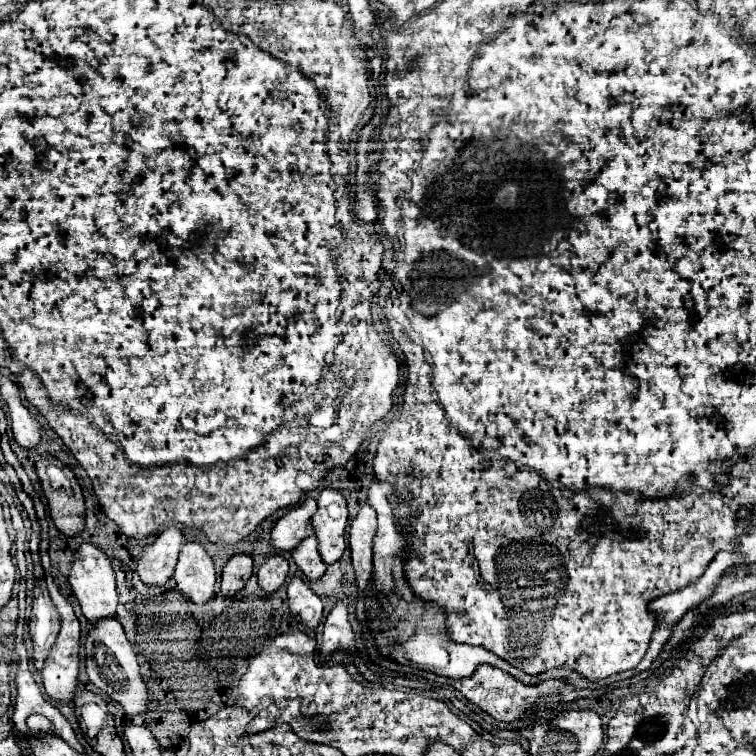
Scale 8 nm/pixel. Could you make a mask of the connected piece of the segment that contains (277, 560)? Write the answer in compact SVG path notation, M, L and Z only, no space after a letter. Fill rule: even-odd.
M271 556L257 572L257 578L259 578L259 586L261 590L265 590L267 594L275 592L277 588L283 586L285 578L287 578L287 572L289 572L289 564L285 558L281 556Z

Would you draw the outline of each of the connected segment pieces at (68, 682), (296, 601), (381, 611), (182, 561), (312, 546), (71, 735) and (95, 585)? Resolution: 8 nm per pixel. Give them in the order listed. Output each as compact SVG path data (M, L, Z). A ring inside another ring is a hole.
M73 612L61 614L61 632L41 672L45 692L55 702L73 702L79 682L81 626Z
M297 576L287 586L287 598L289 598L287 602L289 602L289 610L291 610L293 618L297 622L305 624L307 628L315 630L323 616L321 598Z
M373 480L373 486L369 488L369 506L377 512L377 534L373 544L373 584L367 592L367 616L369 616L369 630L373 632L375 646L381 656L413 666L419 670L427 670L439 676L447 678L471 678L481 664L489 664L493 668L503 670L505 674L511 674L519 682L529 682L531 678L525 676L525 672L519 672L519 668L513 668L509 662L501 660L493 652L481 648L481 646L467 646L467 644L453 644L453 640L445 634L445 614L437 612L433 604L417 600L405 580L403 572L403 554L407 550L405 538L399 534L393 508L389 506L387 494L391 492L389 484L381 484L379 480ZM395 646L395 648L389 648Z
M185 542L175 568L177 588L195 604L205 604L213 596L215 568L211 556L199 542Z
M315 536L305 538L301 546L293 550L293 560L301 568L301 572L307 576L307 580L319 580L325 574L325 564L317 552L317 542Z
M17 636L17 646L15 650L21 654L19 658L19 670L17 670L17 698L15 698L15 714L13 714L13 724L19 732L23 734L29 734L29 736L41 736L41 732L37 730L29 730L27 728L27 718L31 714L41 714L45 716L51 724L53 724L53 732L57 736L61 736L71 748L75 748L77 752L85 752L83 746L79 744L71 724L63 718L63 714L45 700L45 696L41 694L37 682L33 680L31 672L29 672L29 666L27 666L27 650L25 650L25 644L23 644L23 638Z
M83 544L79 548L79 558L73 562L71 574L69 574L71 588L81 604L81 610L85 618L95 624L103 618L115 618L117 616L117 590L115 590L115 574L111 568L109 558L103 550L91 544ZM83 556L95 558L95 568L85 570Z

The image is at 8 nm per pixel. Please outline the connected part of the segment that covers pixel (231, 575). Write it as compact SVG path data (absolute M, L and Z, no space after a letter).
M237 554L237 556L233 556L229 562L227 562L227 566L225 566L225 570L223 570L223 580L221 580L221 594L225 596L225 598L231 598L231 596L235 596L245 584L247 584L247 580L249 580L249 576L251 576L251 568L253 568L253 560L251 560L251 556L247 556L247 554Z

